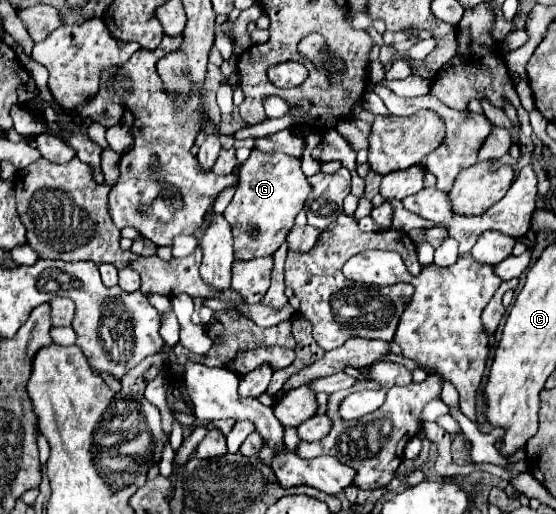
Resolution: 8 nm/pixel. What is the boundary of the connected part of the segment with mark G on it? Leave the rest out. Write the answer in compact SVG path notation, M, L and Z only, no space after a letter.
M251 150L247 162L239 166L239 188L225 208L223 216L231 224L235 240L235 258L251 260L257 256L271 256L293 228L295 216L305 206L311 184L301 170L301 158L287 154L265 154Z

